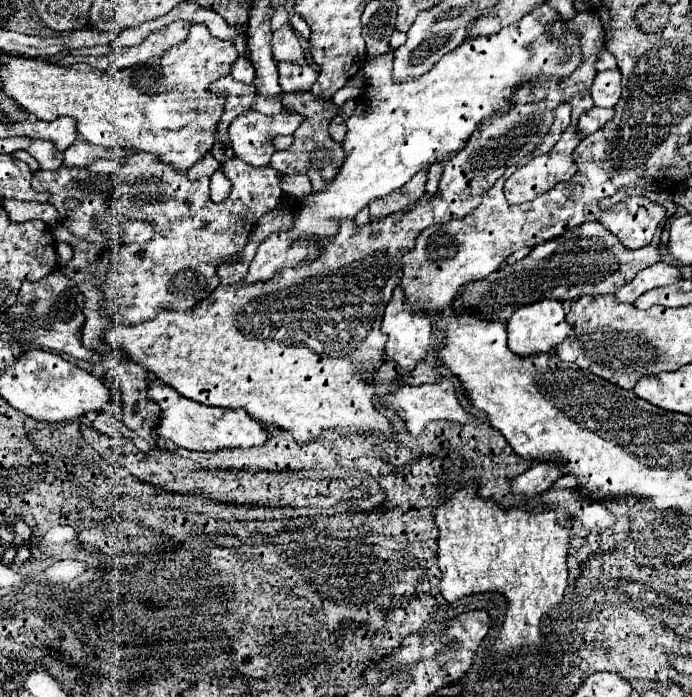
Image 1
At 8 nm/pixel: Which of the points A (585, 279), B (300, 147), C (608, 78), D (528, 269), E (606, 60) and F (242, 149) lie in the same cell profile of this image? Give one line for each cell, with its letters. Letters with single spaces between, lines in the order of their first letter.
A D
B
C
E
F

